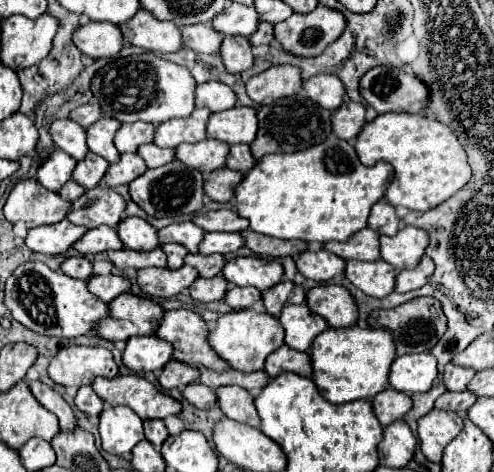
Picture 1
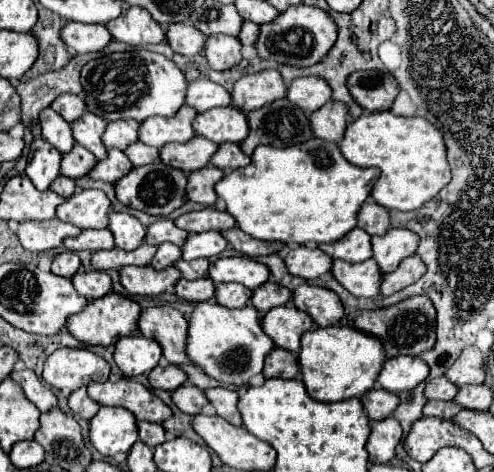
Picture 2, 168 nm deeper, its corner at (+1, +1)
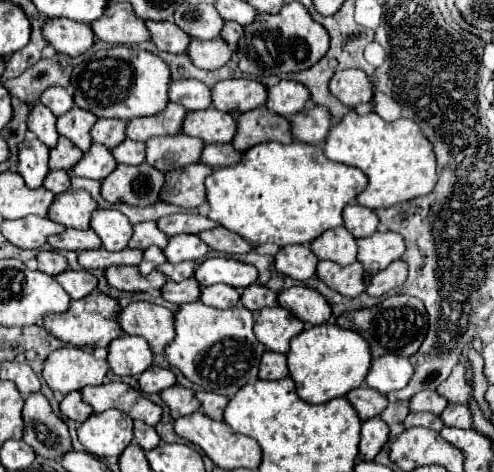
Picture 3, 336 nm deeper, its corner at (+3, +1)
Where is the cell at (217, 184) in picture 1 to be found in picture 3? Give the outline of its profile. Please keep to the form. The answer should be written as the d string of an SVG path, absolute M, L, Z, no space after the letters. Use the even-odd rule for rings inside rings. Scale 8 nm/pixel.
M194 163L184 169L166 173L166 185L160 199L166 203L180 205L184 209L196 209L206 203L204 179L212 173L212 167L204 163Z

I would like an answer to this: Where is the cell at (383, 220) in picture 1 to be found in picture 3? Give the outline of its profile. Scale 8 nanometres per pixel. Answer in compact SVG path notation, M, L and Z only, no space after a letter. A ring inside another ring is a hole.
M350 203L344 207L344 227L348 231L352 231L354 237L368 237L368 235L374 235L378 231L378 215L372 211L372 209L366 209L362 207L360 203Z

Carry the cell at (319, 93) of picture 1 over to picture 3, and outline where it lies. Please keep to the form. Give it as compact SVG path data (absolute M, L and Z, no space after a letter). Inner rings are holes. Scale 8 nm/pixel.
M284 79L278 85L268 89L266 107L278 115L292 117L292 115L296 115L296 111L302 111L306 107L306 103L310 103L308 87L292 81L292 79Z

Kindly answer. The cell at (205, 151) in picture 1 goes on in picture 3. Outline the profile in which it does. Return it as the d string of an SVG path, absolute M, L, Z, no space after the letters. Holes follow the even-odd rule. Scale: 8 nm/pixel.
M178 133L174 137L154 137L146 141L146 161L168 173L172 167L186 167L200 161L200 151L204 149L204 141Z

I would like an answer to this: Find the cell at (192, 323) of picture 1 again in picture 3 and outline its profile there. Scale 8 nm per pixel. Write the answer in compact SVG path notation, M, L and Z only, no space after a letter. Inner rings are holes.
M136 301L122 309L120 327L126 335L144 337L154 355L164 355L164 347L174 339L174 313L148 301Z

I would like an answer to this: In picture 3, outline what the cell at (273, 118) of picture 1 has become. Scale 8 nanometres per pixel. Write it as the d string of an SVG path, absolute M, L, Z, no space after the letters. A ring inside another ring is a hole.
M256 107L256 109L240 115L238 117L238 131L232 141L234 149L244 153L250 147L264 143L264 141L294 143L290 121L282 115L268 111L268 107Z

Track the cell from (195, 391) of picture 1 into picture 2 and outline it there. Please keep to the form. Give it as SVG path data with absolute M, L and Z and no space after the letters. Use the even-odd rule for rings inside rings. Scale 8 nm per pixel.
M184 383L180 385L174 393L172 393L172 401L174 405L182 411L182 413L188 413L188 415L196 415L202 411L202 407L208 403L206 395L202 389L190 385L190 383Z

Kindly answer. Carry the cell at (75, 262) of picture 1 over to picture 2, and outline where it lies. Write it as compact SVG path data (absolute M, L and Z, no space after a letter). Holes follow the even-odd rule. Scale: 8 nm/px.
M64 251L64 253L58 253L52 259L52 273L54 275L60 275L60 277L68 277L70 279L78 269L80 269L80 259L78 259L76 253Z

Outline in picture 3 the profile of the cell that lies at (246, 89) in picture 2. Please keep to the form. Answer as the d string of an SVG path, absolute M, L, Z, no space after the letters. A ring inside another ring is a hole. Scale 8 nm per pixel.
M226 79L212 87L212 105L238 115L264 105L268 89L258 79Z

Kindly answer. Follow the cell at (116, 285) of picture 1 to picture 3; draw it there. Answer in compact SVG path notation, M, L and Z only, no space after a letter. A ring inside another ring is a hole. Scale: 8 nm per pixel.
M64 271L62 275L56 275L56 281L62 285L62 289L72 299L82 299L90 295L94 289L98 289L98 279L90 271Z

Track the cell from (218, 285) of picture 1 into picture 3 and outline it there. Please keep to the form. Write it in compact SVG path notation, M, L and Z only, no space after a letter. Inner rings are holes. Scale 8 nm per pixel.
M194 277L192 279L184 279L180 283L166 281L166 285L162 287L162 297L166 301L182 305L182 303L190 303L190 301L200 299L200 291L202 291L202 287L196 283Z

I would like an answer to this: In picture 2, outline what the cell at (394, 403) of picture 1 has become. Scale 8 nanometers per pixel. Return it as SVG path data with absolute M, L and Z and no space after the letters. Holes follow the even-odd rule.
M372 389L368 393L364 393L360 397L362 405L366 401L366 411L368 411L368 419L370 421L380 421L380 419L386 419L388 415L392 415L394 407L398 405L398 395L386 391L386 389Z

